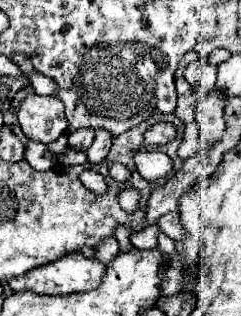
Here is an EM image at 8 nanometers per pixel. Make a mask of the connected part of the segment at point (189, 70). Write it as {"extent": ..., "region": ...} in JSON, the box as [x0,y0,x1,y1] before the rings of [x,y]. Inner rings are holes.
{"extent":[183,58,217,88],"region":[[[199,58],[199,60],[187,64],[187,68],[183,70],[183,76],[185,76],[185,80],[189,84],[201,84],[203,88],[213,88],[215,76],[217,76],[217,68],[211,66],[207,60]]]}

